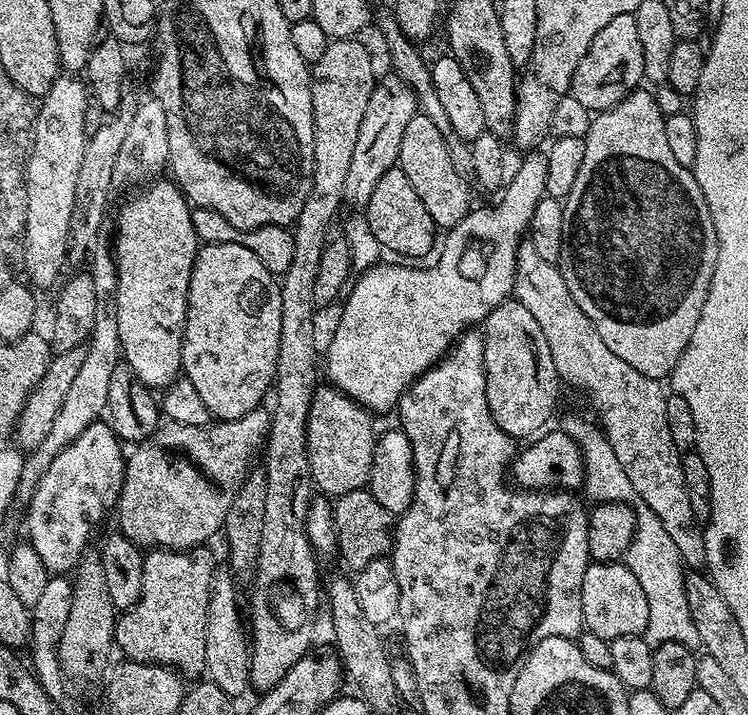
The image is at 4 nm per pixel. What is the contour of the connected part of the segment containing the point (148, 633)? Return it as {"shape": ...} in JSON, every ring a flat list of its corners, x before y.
{"shape":[[201,546,191,550,152,550,144,556,144,577,142,578,142,594,139,602,133,608,127,609,117,619,116,622,116,638,115,647,125,652,129,661,138,664,162,664,166,668,175,670,181,677,196,676,192,678,200,678,206,672,206,642,208,641,208,607,210,606,210,594,212,593,212,573,214,565,212,565,212,556,208,553,207,547]]}

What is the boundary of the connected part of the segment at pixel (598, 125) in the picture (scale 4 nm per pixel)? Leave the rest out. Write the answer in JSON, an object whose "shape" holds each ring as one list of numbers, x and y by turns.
{"shape":[[637,90,632,92,622,102,618,102,612,108,593,115,592,125,587,136,583,137,586,146,586,158,582,160,582,170,578,172,578,182,574,182,574,190,570,190,567,201,564,204,566,217,566,235,564,237,564,259,562,271,564,281,578,306,590,318,590,322,596,325,598,334,602,334,602,342,622,358,622,362,630,362,634,370,646,374,651,380,663,381,671,377,678,358,686,350,690,342,690,334,694,334,694,326,698,324,698,318,705,306,705,298,712,285,713,272,716,262,720,258,720,247,714,230,714,218,710,218,710,206,706,206,706,198,696,181,695,171,691,167,684,167,674,158,667,142,665,130,665,114,660,109,655,95,650,91]]}

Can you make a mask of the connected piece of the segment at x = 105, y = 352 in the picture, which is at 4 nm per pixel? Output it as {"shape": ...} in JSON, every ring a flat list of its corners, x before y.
{"shape":[[97,311,96,320,92,324,92,331,88,333,86,341,86,351,82,358,82,366,78,369,78,374,74,382,70,385,70,390,62,402,58,414,54,414,54,422,50,422,47,434,42,438,42,442,37,448,31,449,23,457,20,466,20,481,16,483,15,499,27,502,32,499,34,490,38,482,46,474,50,462,66,446,70,446,86,430,86,426,97,423,105,415,106,390,110,374,118,364,118,353,120,352,120,339,118,338,118,322,111,311]]}

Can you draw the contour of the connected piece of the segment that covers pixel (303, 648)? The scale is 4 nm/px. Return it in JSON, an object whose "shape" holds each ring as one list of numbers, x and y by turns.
{"shape":[[284,369,276,371,276,405,270,408,272,425,266,441,268,454,262,461,266,478,266,514,251,585,248,678,253,689,270,690,278,686,294,662,308,655,313,647,312,607,320,588,320,572,316,569,318,556,308,538,306,521,308,506,314,498,312,471,308,465,308,415,317,387,318,382,304,372,294,374,288,380]]}

